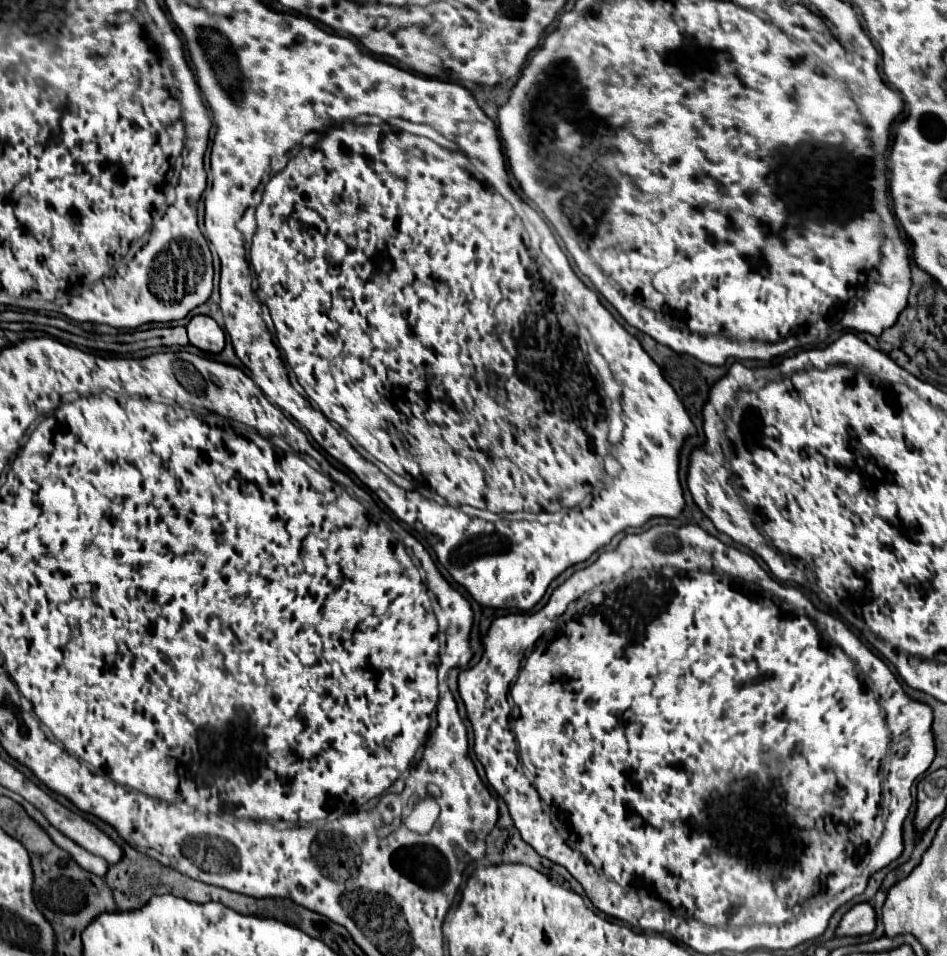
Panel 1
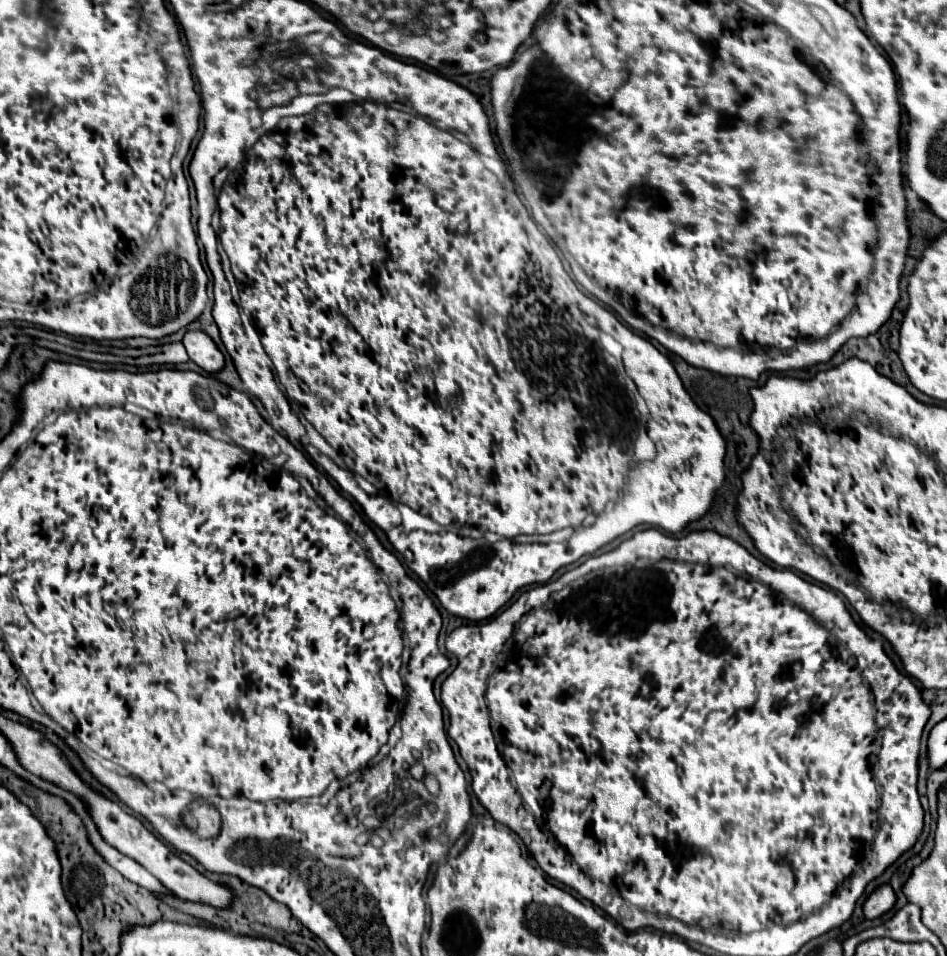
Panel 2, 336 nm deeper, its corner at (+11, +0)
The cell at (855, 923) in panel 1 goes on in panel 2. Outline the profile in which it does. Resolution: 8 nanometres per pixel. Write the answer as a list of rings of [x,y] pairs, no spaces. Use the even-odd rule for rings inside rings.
[[[889,884],[879,886],[879,888],[867,898],[867,902],[865,902],[865,906],[863,906],[865,918],[869,918],[869,920],[871,920],[871,918],[879,918],[881,914],[885,914],[887,910],[893,908],[895,900],[897,900],[897,896],[895,896],[895,892],[893,892],[893,888],[891,888]]]

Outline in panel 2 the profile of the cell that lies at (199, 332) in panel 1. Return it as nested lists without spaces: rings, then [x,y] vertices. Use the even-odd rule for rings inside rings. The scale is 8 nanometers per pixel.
[[[189,330],[183,336],[183,344],[187,348],[189,358],[209,374],[219,372],[225,366],[225,358],[215,342],[201,330]]]

